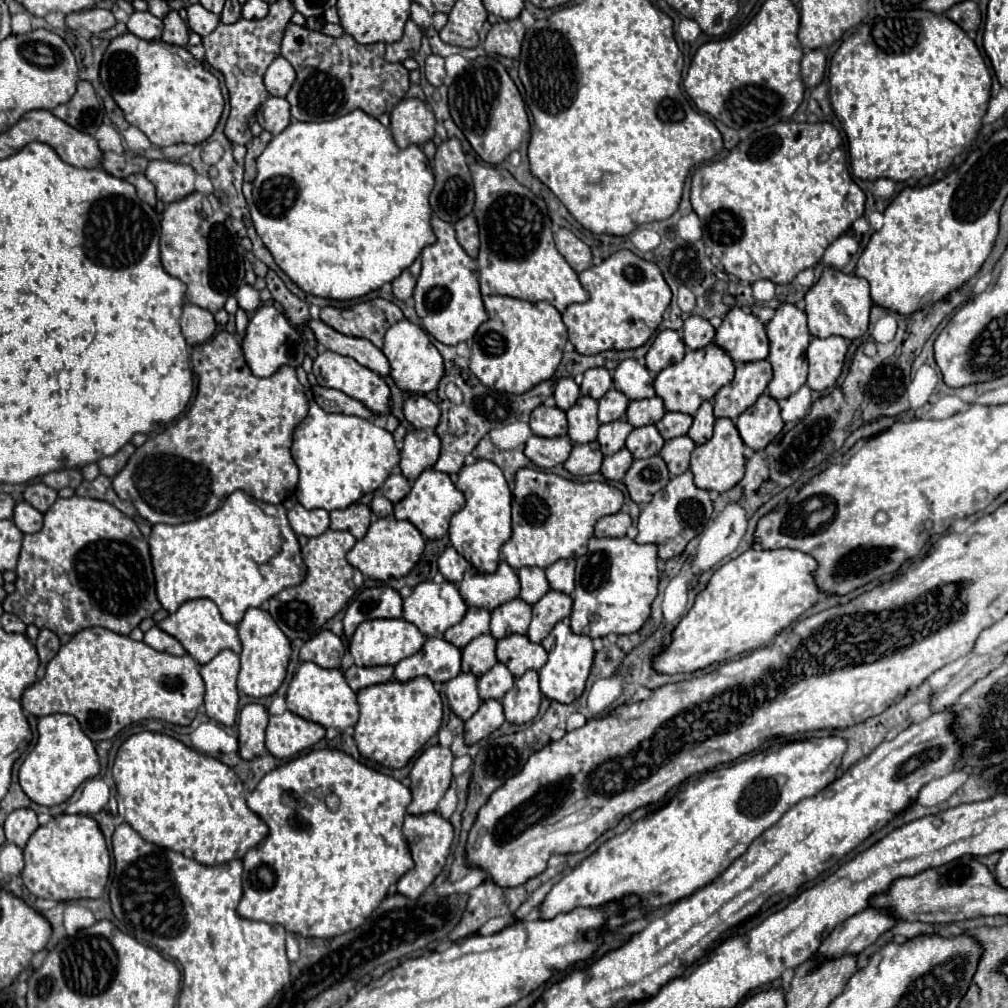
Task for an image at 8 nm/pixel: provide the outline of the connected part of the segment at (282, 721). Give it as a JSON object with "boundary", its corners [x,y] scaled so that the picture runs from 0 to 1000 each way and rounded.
{"boundary":[[[294,707],[268,709],[264,721],[264,743],[276,753],[288,753],[298,745],[310,741],[321,731],[323,723],[315,717],[308,717]]]}

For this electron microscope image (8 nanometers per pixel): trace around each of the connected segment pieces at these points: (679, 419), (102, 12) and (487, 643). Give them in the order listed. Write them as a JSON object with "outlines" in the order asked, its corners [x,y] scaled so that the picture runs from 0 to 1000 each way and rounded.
{"outlines":[[[[661,410],[653,420],[651,426],[655,428],[655,432],[659,436],[669,436],[669,434],[677,434],[683,430],[687,422],[687,414],[681,410]]],[[[85,9],[77,13],[69,13],[65,17],[65,23],[73,31],[87,31],[91,35],[97,35],[109,27],[115,25],[115,17],[107,9]]],[[[486,628],[468,634],[458,644],[458,666],[460,668],[470,668],[472,672],[476,672],[484,664],[488,664],[492,658],[494,658],[492,634]]]]}

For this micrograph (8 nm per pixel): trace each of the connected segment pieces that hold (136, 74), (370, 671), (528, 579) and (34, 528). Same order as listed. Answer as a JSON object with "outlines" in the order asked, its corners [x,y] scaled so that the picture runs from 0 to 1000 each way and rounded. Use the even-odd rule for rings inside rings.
{"outlines":[[[[131,33],[113,37],[103,51],[99,80],[123,110],[125,120],[137,126],[155,146],[204,140],[222,108],[216,78],[185,47],[167,45],[159,39],[143,41]]],[[[349,660],[341,666],[341,672],[347,680],[349,686],[357,686],[365,680],[375,680],[375,678],[385,678],[391,670],[391,662],[379,660],[379,662],[355,662]]],[[[518,563],[514,566],[516,574],[516,594],[524,600],[530,600],[544,588],[544,576],[536,563]]],[[[22,497],[14,505],[14,519],[22,529],[38,529],[42,525],[42,509],[30,499]]]]}

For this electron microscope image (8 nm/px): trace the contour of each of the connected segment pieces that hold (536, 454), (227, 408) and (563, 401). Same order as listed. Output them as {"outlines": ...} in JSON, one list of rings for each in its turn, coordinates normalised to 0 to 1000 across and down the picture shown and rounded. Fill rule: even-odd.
{"outlines":[[[[528,432],[522,438],[520,451],[534,463],[550,463],[550,461],[556,461],[563,455],[565,445],[567,445],[567,439],[563,434],[542,436],[542,434]]],[[[218,328],[208,338],[192,344],[190,368],[196,370],[196,388],[190,404],[173,422],[149,434],[133,447],[127,461],[111,477],[117,493],[131,497],[137,511],[151,521],[175,521],[208,511],[234,485],[264,499],[280,499],[286,495],[296,479],[296,463],[288,449],[290,430],[306,410],[306,396],[294,376],[292,364],[282,362],[270,374],[254,374],[242,356],[238,338],[226,328]]],[[[560,374],[554,378],[554,382],[550,386],[550,398],[552,398],[554,406],[563,408],[573,398],[573,394],[575,394],[575,386],[567,374]]]]}

